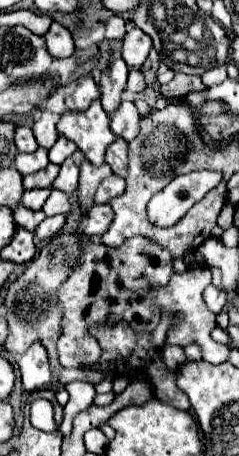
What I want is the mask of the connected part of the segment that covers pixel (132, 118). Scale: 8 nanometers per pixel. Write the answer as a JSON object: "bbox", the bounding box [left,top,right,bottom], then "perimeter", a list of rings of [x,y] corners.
{"bbox":[111,100,139,140],"perimeter":[[[123,100],[119,108],[111,114],[111,130],[115,136],[133,140],[139,132],[139,112],[133,102]]]}

